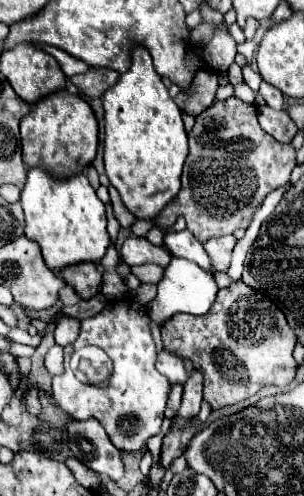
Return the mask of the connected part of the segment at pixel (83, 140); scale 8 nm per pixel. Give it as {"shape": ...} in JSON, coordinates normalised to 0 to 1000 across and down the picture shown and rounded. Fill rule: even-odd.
{"shape":[[[220,181],[168,185],[109,210],[109,222],[69,238],[76,327],[95,339],[155,339],[181,355],[234,355],[273,347],[319,310],[319,238],[299,214]]]}

